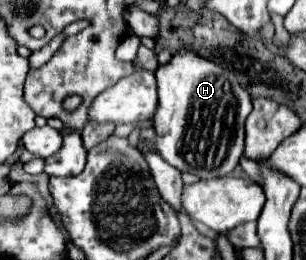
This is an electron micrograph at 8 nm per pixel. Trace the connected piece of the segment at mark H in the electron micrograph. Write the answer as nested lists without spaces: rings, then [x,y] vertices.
[[[180,50],[166,66],[158,66],[156,82],[158,108],[152,116],[152,126],[156,130],[154,144],[158,154],[180,172],[190,172],[198,178],[232,174],[244,150],[244,122],[252,112],[252,98],[236,76],[190,50]]]

